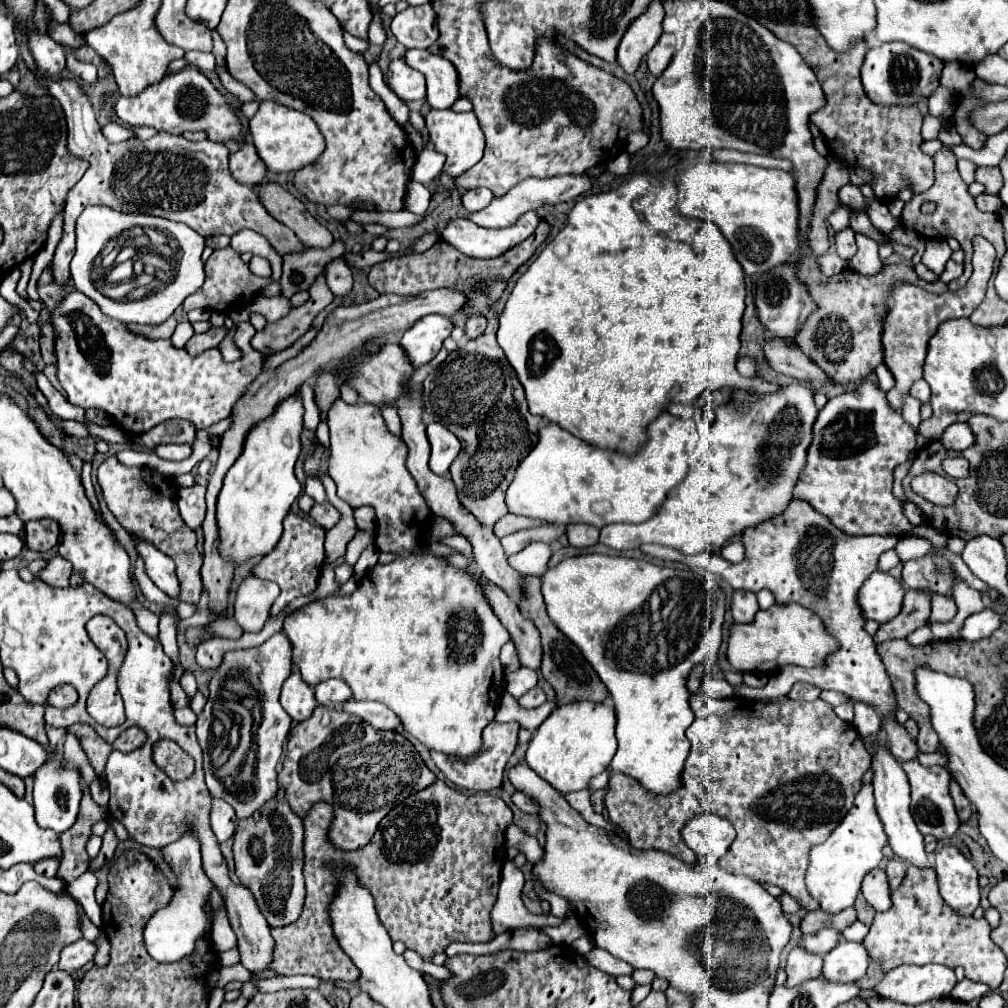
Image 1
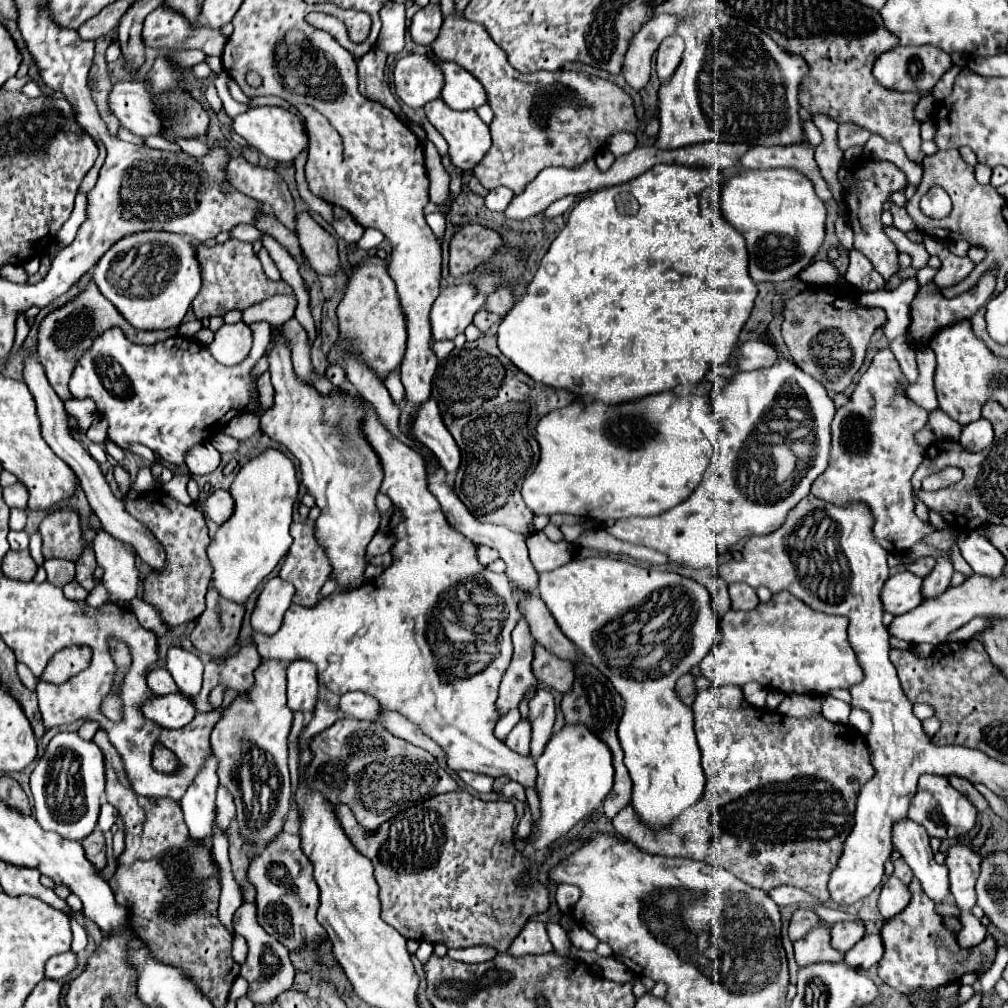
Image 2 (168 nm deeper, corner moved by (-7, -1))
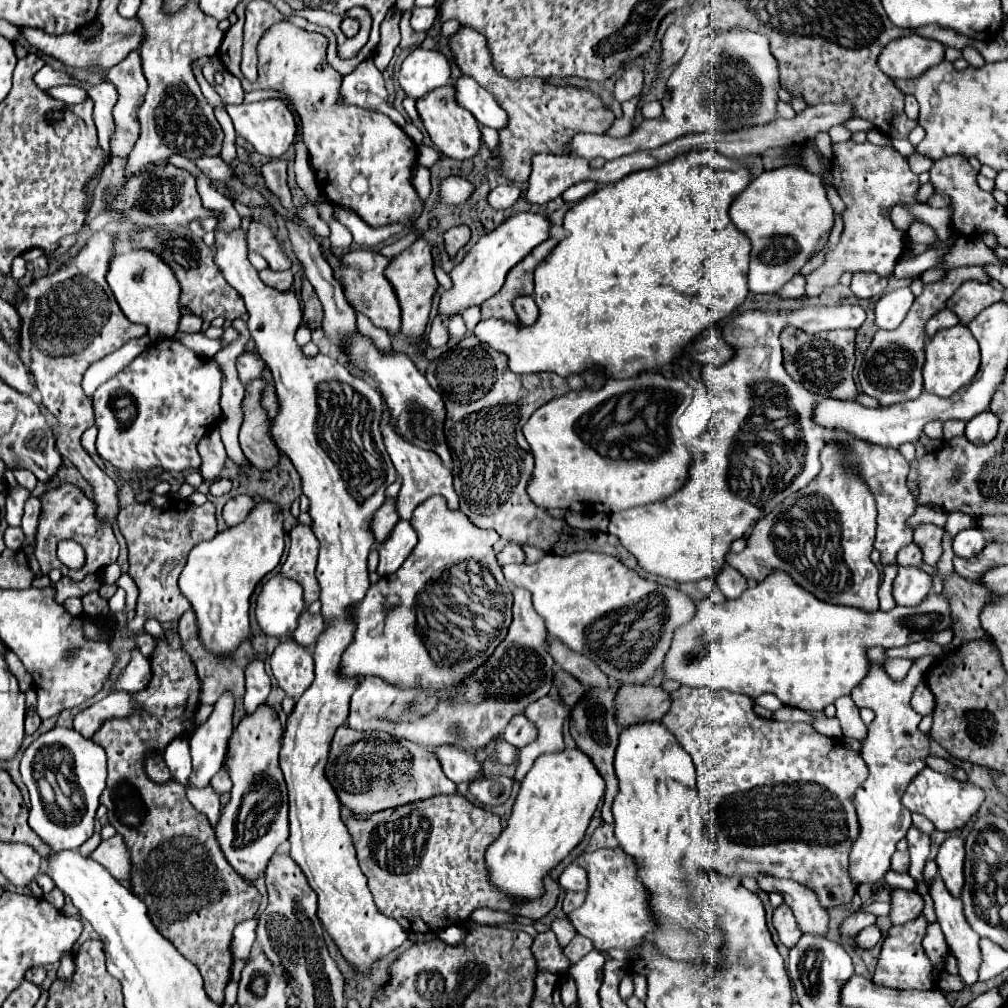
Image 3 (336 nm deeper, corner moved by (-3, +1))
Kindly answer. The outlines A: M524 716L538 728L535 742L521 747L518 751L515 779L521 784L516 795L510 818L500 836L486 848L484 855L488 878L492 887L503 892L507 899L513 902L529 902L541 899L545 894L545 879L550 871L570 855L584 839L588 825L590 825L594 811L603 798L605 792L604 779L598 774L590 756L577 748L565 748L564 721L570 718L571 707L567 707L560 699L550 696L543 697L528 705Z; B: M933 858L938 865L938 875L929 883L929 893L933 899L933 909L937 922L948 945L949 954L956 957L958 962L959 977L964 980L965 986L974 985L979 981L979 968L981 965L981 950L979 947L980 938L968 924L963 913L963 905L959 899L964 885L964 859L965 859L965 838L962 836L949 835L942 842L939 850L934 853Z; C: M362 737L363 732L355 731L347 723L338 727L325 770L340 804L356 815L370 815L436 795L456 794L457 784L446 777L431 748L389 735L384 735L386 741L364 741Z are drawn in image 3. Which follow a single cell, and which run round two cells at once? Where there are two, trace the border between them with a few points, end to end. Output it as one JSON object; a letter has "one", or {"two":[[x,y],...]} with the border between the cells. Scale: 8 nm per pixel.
{"A":{"two":[[564,747],[557,752],[541,754],[527,770],[521,783]]},"B":{"two":[[937,876],[941,879],[945,888],[958,898]]},"C":"one"}

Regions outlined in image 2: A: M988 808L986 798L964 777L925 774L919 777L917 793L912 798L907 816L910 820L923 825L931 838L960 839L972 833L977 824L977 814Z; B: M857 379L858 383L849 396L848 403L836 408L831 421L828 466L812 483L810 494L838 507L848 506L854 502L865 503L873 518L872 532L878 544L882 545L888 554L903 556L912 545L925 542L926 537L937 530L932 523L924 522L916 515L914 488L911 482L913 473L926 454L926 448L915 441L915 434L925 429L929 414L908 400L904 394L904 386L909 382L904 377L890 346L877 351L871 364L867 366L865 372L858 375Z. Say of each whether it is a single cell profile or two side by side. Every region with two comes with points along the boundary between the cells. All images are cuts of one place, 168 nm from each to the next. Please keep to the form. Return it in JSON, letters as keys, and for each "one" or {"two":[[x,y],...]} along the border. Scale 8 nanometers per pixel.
{"A":{"two":[[948,776],[948,781],[978,812]]},"B":"one"}

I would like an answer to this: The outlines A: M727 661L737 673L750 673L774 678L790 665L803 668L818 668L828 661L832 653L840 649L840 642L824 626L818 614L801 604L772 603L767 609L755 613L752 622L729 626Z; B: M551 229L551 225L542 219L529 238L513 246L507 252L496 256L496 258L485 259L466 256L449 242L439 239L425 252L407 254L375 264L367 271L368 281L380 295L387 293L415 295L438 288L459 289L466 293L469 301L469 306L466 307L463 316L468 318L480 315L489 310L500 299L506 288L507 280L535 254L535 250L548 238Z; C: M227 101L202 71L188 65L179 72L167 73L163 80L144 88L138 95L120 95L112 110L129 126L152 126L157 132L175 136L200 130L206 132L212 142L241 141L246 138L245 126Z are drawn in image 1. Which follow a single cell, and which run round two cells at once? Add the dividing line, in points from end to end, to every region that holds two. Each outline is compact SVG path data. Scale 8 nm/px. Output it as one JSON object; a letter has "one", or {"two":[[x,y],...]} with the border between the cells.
{"A":"one","B":"one","C":"one"}

